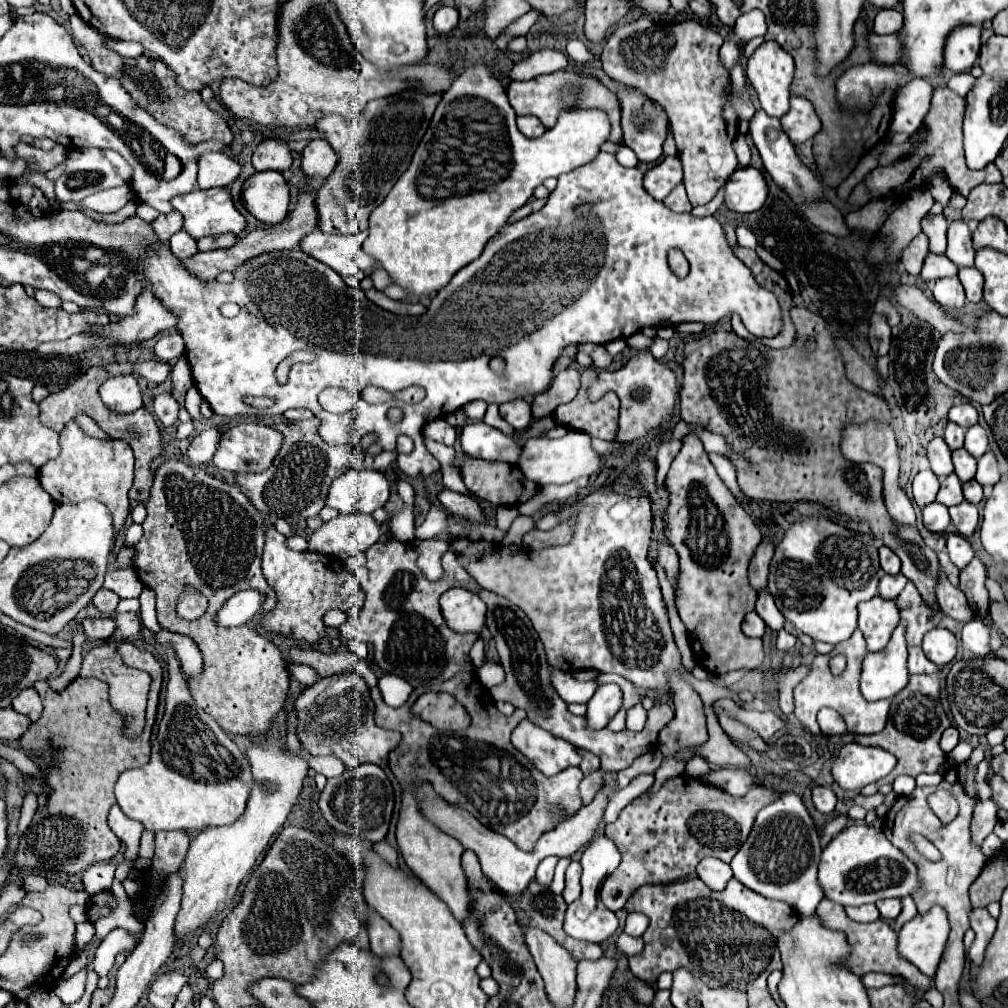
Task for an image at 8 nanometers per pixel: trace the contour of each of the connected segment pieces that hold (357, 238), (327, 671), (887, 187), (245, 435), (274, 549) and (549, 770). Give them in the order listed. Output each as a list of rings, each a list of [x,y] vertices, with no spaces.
[[[313,231],[305,235],[301,241],[301,249],[321,263],[329,265],[341,277],[355,275],[357,271],[371,271],[375,267],[375,259],[367,255],[361,245],[367,233],[355,235],[329,235],[321,231]]]
[[[299,645],[291,647],[287,651],[287,657],[293,661],[293,663],[303,663],[303,665],[309,665],[317,671],[317,679],[323,679],[323,677],[329,677],[329,675],[337,675],[337,673],[343,673],[343,671],[355,671],[359,675],[363,675],[363,679],[367,681],[367,685],[373,689],[377,687],[379,679],[377,675],[373,673],[373,669],[365,663],[365,661],[359,661],[351,651],[345,651],[345,653],[321,653],[317,649],[303,649]]]
[[[937,87],[933,91],[933,99],[931,99],[931,109],[925,117],[925,127],[927,127],[927,139],[925,143],[921,143],[911,155],[897,159],[893,165],[889,167],[877,167],[867,175],[867,187],[873,193],[873,199],[879,197],[889,197],[891,191],[893,193],[901,193],[905,195],[907,191],[911,191],[913,187],[921,187],[925,185],[927,177],[935,171],[945,171],[951,187],[955,191],[959,191],[961,195],[969,195],[969,191],[973,187],[977,187],[979,183],[1001,183],[1001,171],[995,167],[995,163],[991,163],[989,167],[981,169],[981,171],[971,171],[965,165],[965,157],[961,155],[961,143],[963,143],[963,113],[965,113],[965,99],[959,97],[957,93],[953,93],[949,87]]]
[[[241,423],[223,433],[221,447],[215,453],[213,463],[219,469],[231,473],[261,473],[273,465],[273,459],[277,457],[283,441],[285,441],[283,433],[277,431],[275,427],[261,425],[261,423]]]
[[[275,527],[265,529],[265,549],[261,567],[265,579],[277,591],[279,599],[277,609],[265,613],[261,621],[269,631],[293,635],[303,643],[315,643],[319,637],[325,636],[323,615],[329,609],[351,609],[353,605],[363,607],[363,589],[359,581],[347,571],[341,559],[313,551],[293,551],[287,547],[285,537]]]
[[[523,719],[515,727],[511,741],[545,775],[555,775],[571,765],[579,765],[581,761],[569,741],[553,737],[549,731],[541,731],[541,727],[533,725],[529,719]]]

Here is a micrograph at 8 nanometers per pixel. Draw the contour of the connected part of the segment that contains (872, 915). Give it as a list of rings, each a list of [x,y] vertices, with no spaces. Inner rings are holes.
[[[869,903],[867,907],[845,907],[845,911],[853,921],[875,921],[875,919],[879,919],[879,911],[873,903]]]

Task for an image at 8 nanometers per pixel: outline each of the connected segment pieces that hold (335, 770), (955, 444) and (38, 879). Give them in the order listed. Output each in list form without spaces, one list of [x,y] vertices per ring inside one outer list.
[[[309,755],[307,761],[309,761],[309,767],[313,767],[317,773],[321,773],[325,777],[335,777],[345,771],[345,763],[335,755],[327,755],[327,757]]]
[[[947,423],[947,429],[945,429],[945,443],[951,447],[951,449],[959,449],[963,447],[963,437],[965,437],[965,431],[957,425],[957,423]]]
[[[31,873],[23,879],[23,887],[25,887],[25,891],[41,891],[41,889],[47,887],[47,879],[41,877],[41,875]]]

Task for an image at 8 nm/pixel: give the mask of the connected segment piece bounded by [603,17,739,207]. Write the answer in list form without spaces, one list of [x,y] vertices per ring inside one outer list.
[[[641,17],[615,29],[603,49],[603,69],[613,81],[639,87],[649,99],[665,107],[683,163],[683,185],[693,207],[708,204],[727,181],[727,175],[737,169],[733,139],[739,119],[733,107],[731,77],[719,59],[721,43],[723,37],[697,19],[665,27],[653,17]]]

